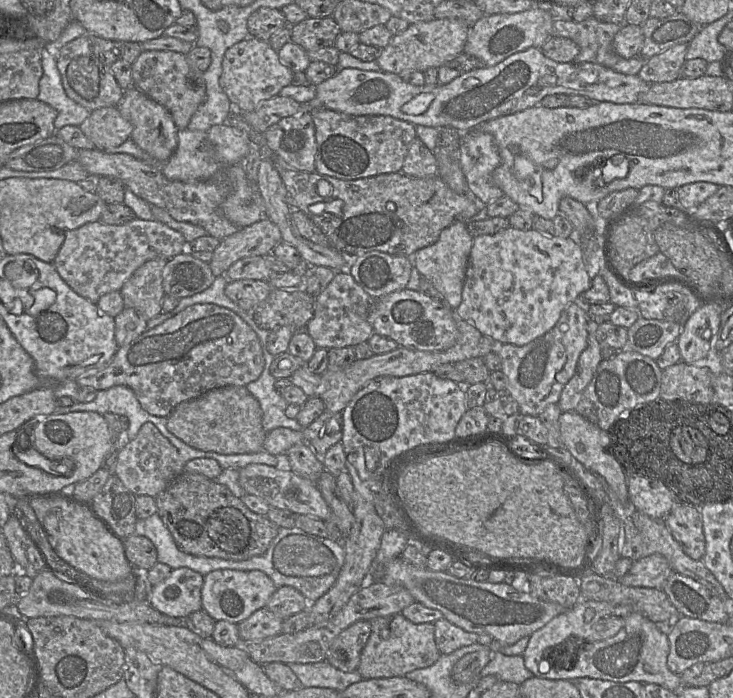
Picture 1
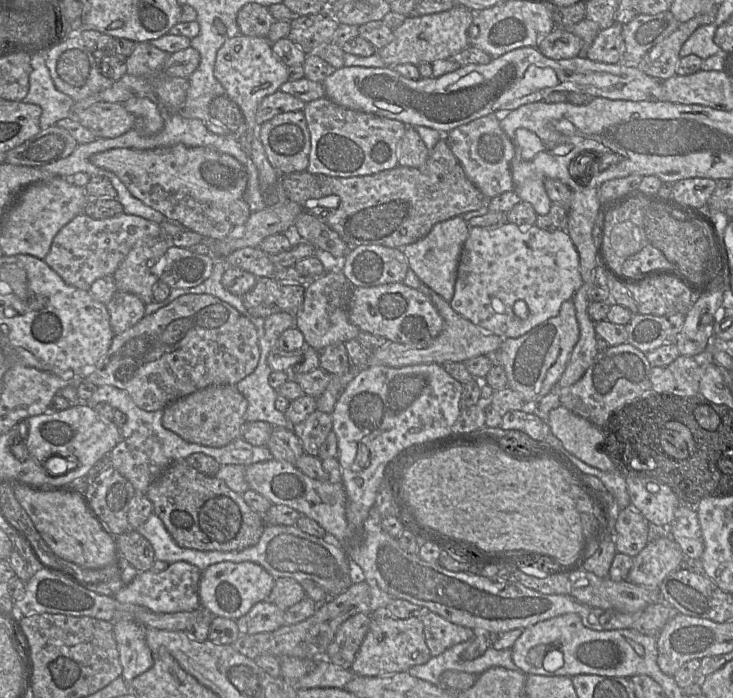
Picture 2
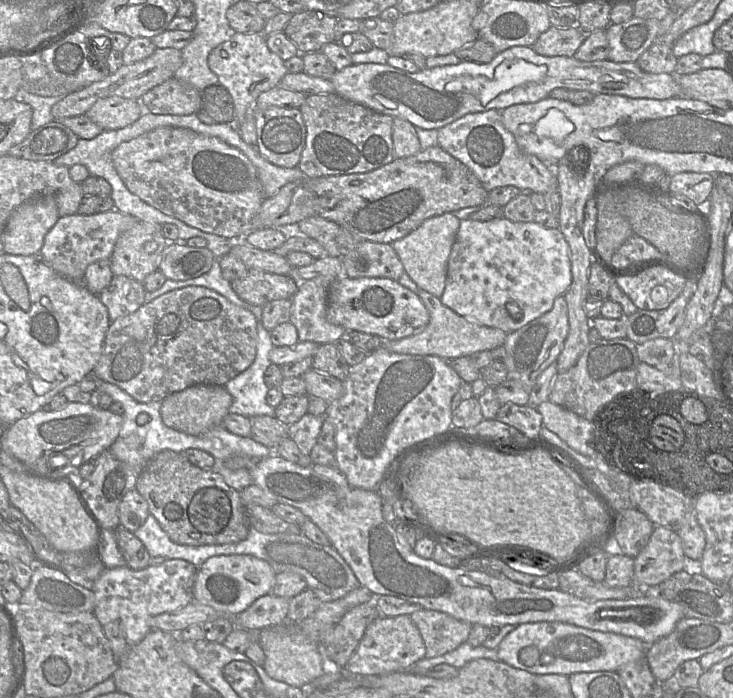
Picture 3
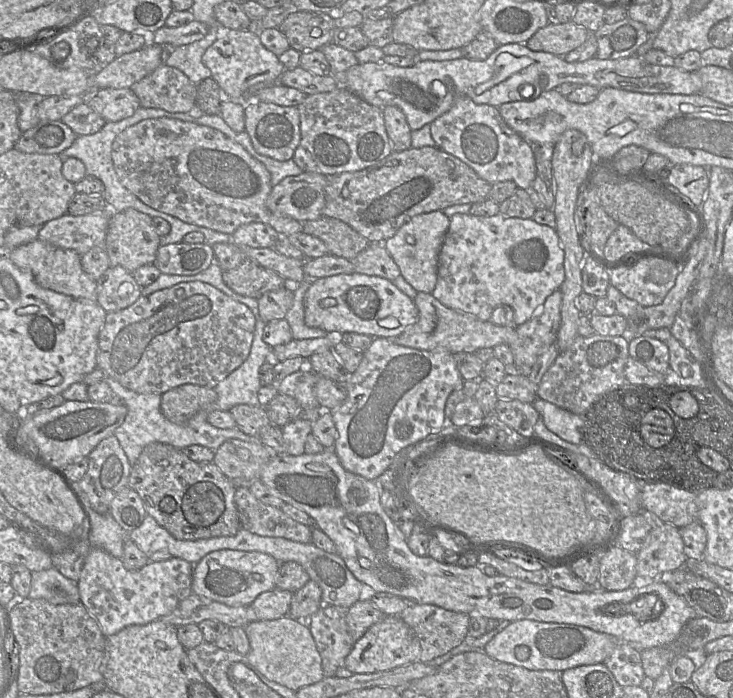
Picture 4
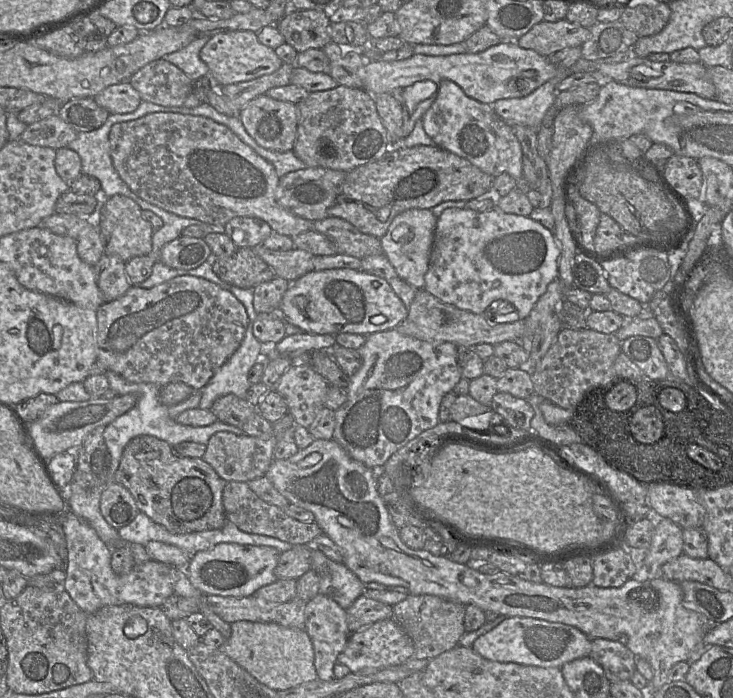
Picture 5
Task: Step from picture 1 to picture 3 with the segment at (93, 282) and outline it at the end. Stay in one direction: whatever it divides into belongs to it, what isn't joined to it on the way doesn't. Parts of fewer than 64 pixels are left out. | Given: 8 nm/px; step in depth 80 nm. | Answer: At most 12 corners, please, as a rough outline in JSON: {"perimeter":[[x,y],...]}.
{"perimeter":[[115,209],[60,217],[39,257],[84,285],[138,221]]}

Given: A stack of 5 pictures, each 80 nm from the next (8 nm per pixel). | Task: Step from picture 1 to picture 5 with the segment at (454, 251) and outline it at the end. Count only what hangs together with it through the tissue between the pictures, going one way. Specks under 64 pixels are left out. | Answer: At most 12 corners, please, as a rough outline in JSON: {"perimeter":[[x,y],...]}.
{"perimeter":[[397,215],[380,238],[398,277],[424,289],[437,219]]}

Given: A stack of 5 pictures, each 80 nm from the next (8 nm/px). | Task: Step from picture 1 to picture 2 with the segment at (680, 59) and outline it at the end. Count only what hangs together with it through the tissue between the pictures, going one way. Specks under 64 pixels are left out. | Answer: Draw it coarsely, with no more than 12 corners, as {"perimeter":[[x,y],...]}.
{"perimeter":[[717,9],[681,23],[637,67],[666,80],[676,75],[680,50]]}

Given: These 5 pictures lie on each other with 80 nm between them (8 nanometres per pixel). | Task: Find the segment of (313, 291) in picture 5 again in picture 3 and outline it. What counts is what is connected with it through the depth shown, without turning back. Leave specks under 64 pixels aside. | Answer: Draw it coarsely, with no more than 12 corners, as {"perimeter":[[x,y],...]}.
{"perimeter":[[389,278],[334,279],[327,319],[385,340],[429,312]]}

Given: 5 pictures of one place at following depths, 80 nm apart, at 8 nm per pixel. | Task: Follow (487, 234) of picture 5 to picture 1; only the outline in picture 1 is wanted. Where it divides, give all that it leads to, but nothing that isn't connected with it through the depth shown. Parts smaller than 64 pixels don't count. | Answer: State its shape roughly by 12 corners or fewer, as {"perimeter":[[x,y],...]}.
{"perimeter":[[574,237],[473,238],[463,320],[499,344],[550,331],[591,287]]}

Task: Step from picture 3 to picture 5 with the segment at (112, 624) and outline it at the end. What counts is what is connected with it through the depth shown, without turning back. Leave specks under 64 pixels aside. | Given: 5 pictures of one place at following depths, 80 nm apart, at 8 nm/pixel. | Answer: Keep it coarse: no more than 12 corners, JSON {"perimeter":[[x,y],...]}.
{"perimeter":[[68,508],[64,589],[87,614],[161,607],[174,566],[150,559],[118,575],[112,549]]}

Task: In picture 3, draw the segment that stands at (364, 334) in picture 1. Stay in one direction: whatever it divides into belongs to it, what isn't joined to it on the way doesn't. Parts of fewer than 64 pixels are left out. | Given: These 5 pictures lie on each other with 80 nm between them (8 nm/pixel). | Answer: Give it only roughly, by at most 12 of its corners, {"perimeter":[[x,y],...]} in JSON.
{"perimeter":[[336,278],[298,282],[289,322],[299,341],[338,343],[347,330],[327,319]]}

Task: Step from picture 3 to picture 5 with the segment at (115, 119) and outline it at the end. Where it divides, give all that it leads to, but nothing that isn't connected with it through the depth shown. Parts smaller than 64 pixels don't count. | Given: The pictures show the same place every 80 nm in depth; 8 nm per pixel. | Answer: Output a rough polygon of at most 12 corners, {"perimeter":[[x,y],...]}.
{"perimeter":[[129,81],[94,97],[109,114],[136,110],[141,96]]}

